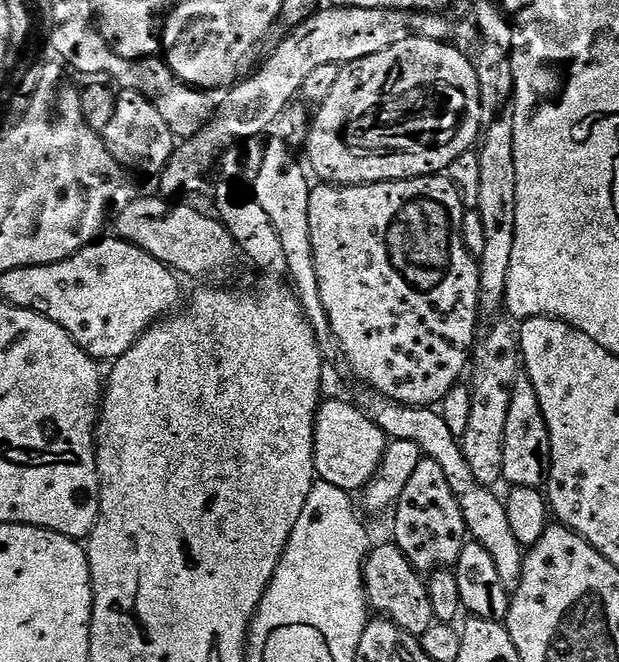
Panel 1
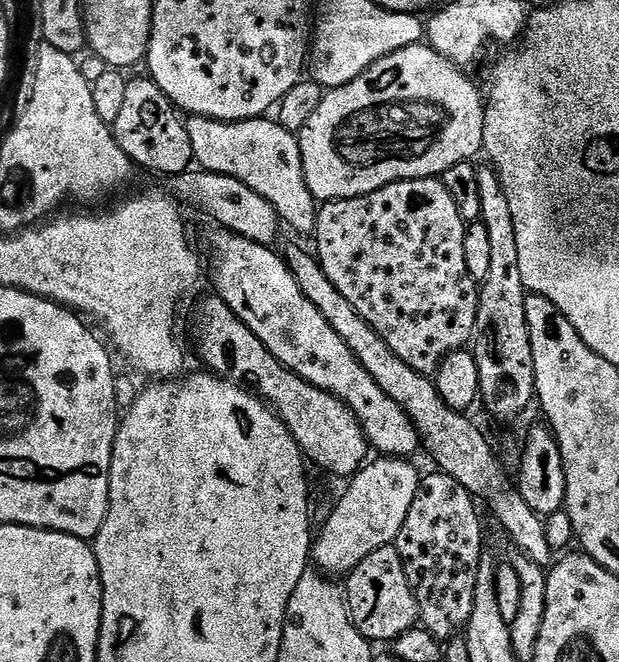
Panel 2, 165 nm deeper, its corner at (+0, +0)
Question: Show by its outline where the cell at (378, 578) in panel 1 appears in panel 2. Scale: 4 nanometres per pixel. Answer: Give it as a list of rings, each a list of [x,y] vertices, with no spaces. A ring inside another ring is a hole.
[[[394,546],[374,550],[370,558],[366,558],[353,572],[348,573],[346,583],[348,617],[352,619],[358,634],[362,634],[370,642],[391,642],[406,634],[406,630],[417,627],[420,611],[406,578],[402,558]]]

